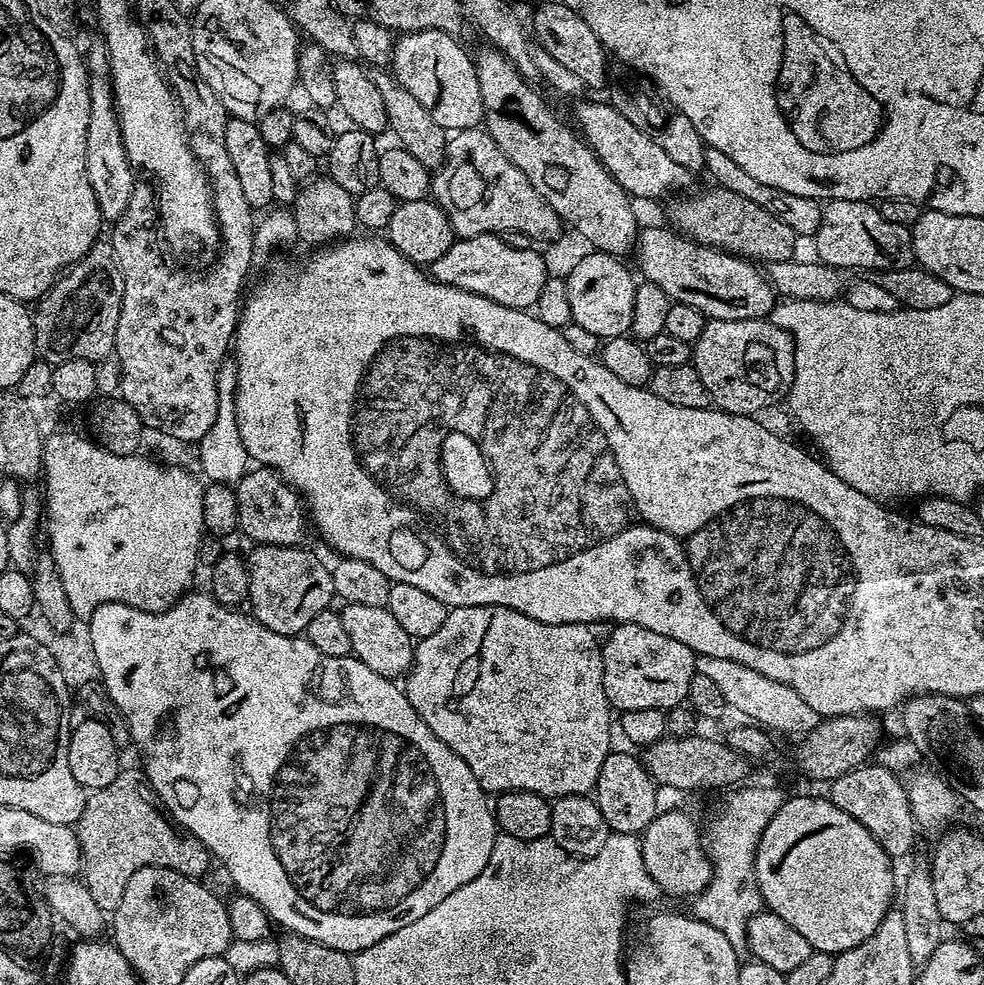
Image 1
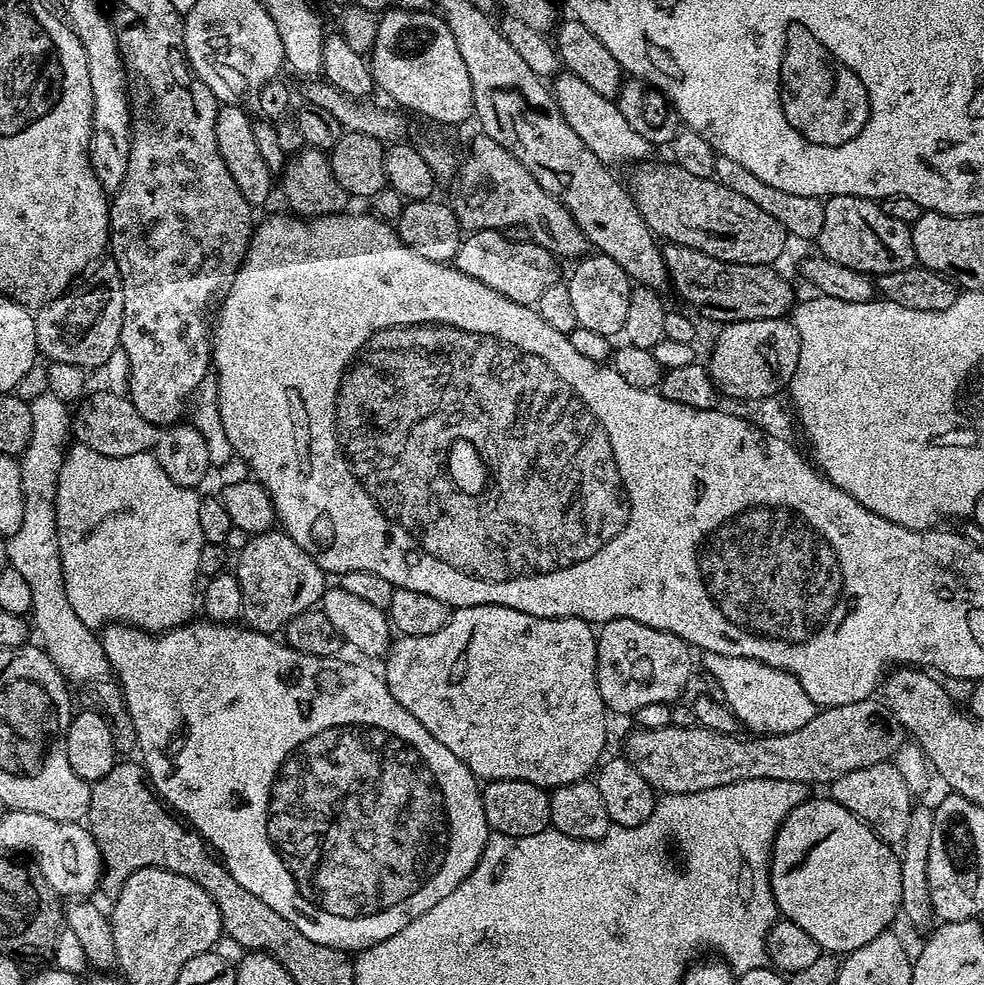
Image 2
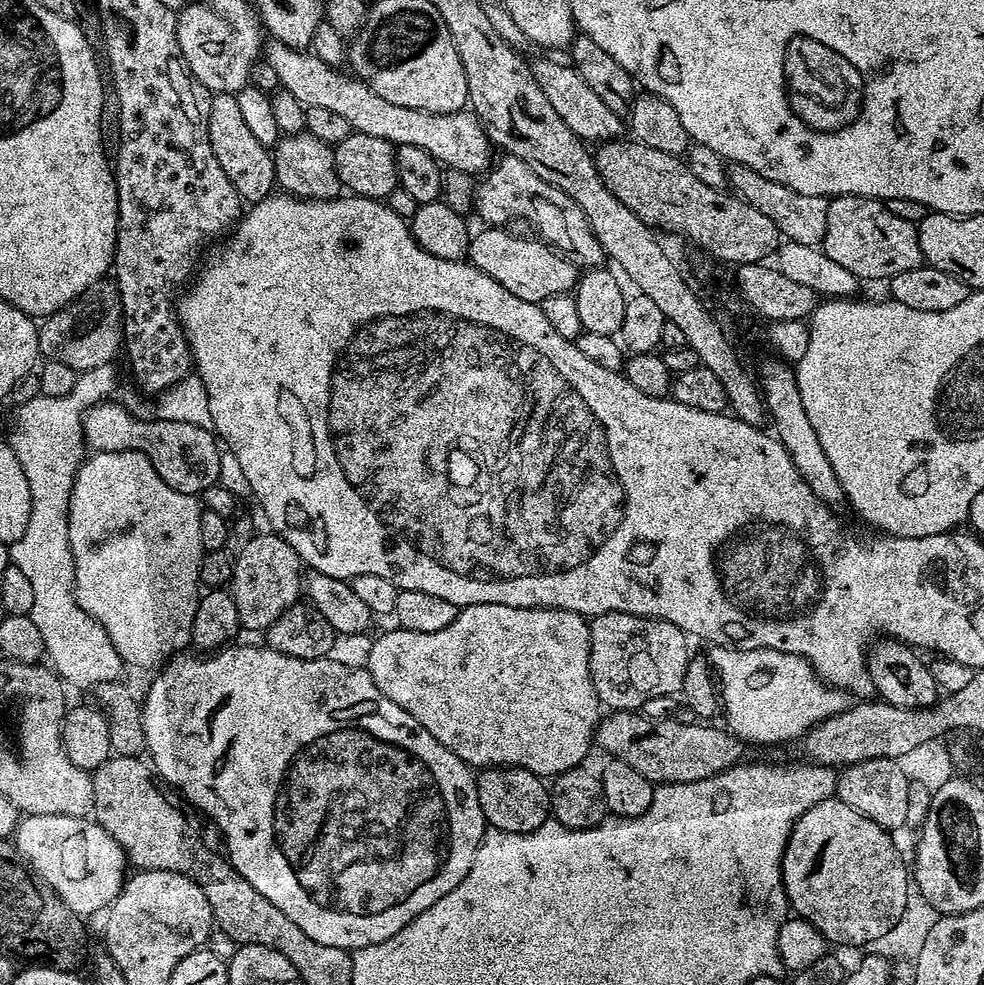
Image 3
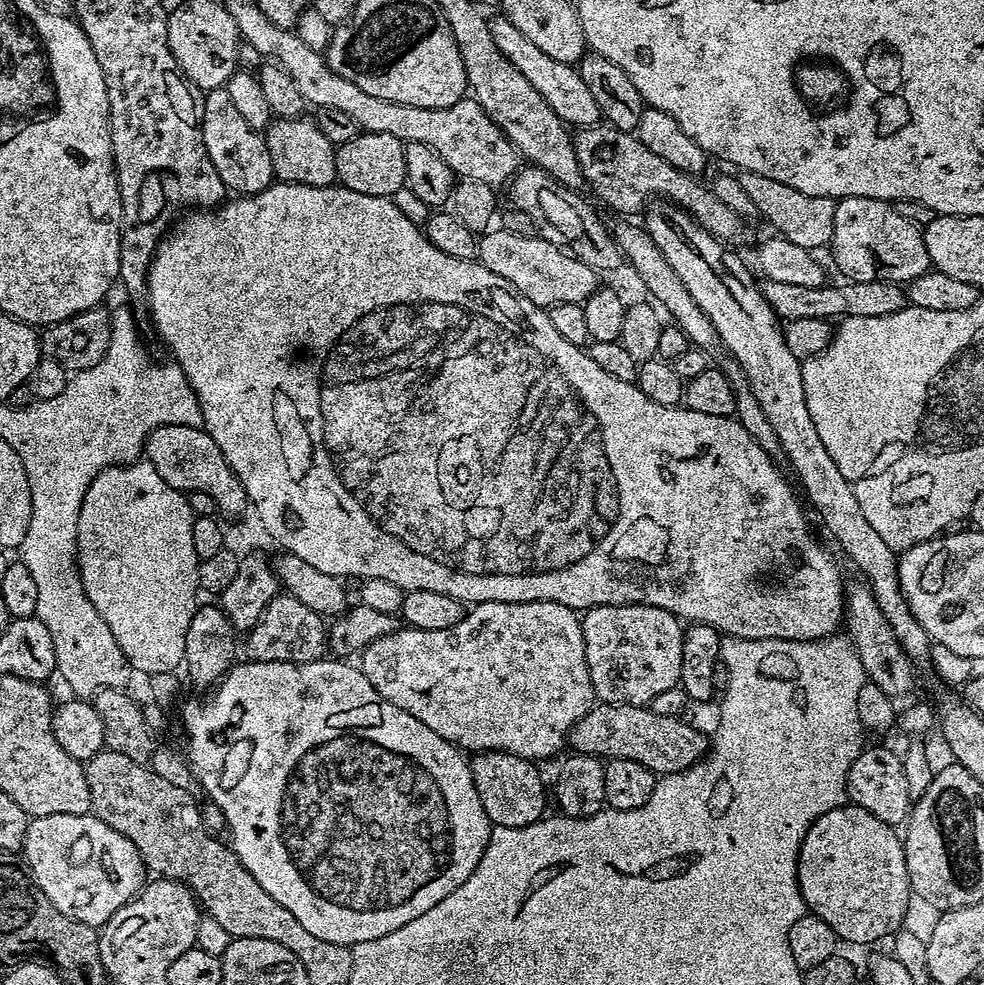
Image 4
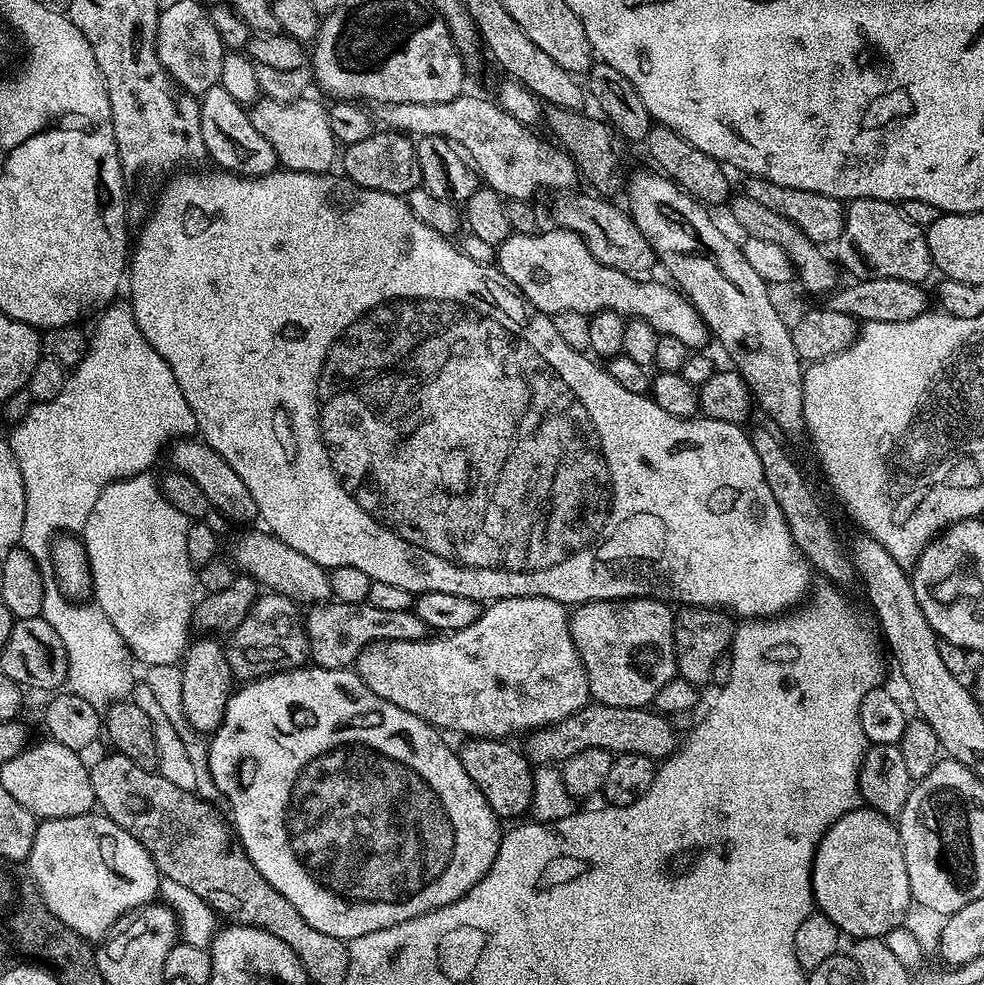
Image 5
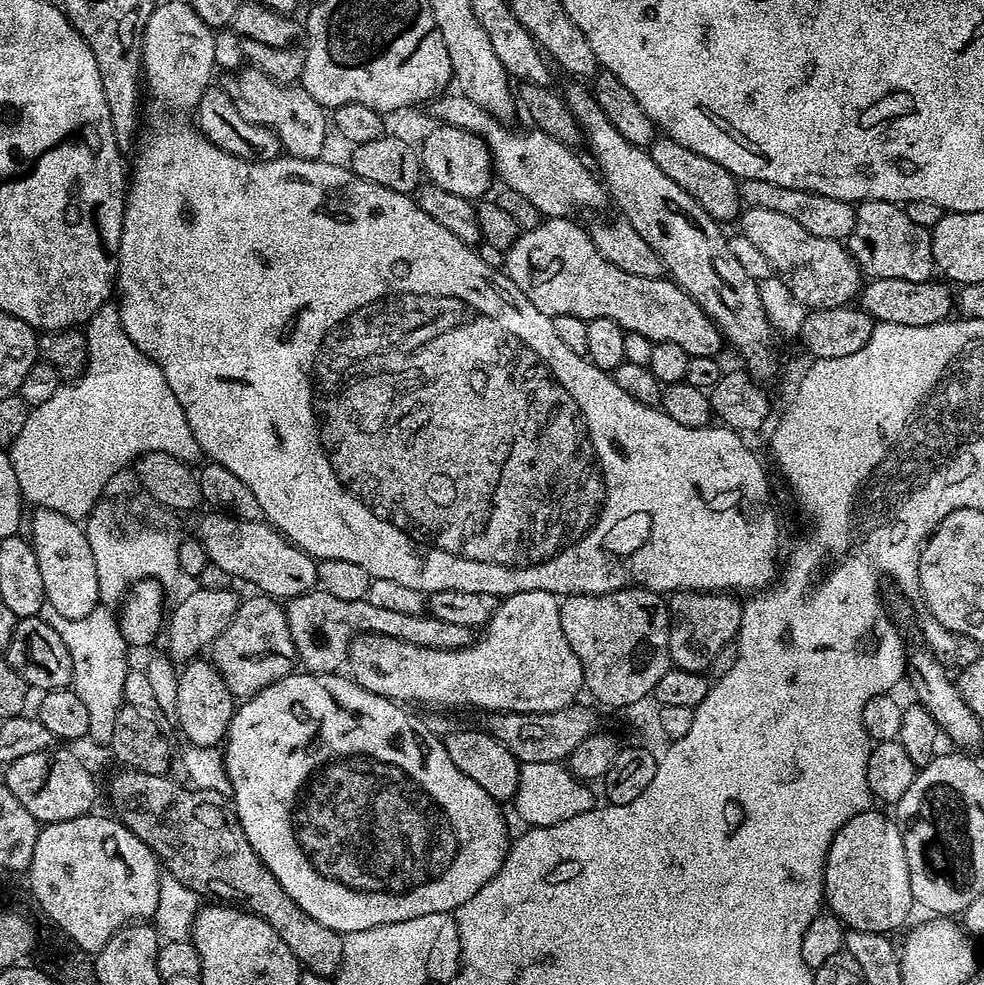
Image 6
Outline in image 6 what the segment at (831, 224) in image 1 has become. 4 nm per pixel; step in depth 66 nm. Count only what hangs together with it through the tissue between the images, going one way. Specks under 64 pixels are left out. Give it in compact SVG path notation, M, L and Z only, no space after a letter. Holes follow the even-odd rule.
M861 200L855 205L856 221L854 230L848 235L847 249L852 253L857 266L865 277L881 280L882 278L906 278L906 282L922 282L933 279L937 271L932 253L932 233L927 228L917 226L904 213L899 203L891 200Z

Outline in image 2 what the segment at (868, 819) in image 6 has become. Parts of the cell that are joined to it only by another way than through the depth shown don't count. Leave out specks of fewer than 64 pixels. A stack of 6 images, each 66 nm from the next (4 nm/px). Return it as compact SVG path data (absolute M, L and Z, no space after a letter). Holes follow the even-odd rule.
M806 798L786 814L778 834L772 839L768 873L777 913L794 922L794 926L802 926L828 954L847 954L866 946L866 942L874 942L878 934L893 927L892 919L901 915L902 870L893 845L878 838L871 826L830 798Z

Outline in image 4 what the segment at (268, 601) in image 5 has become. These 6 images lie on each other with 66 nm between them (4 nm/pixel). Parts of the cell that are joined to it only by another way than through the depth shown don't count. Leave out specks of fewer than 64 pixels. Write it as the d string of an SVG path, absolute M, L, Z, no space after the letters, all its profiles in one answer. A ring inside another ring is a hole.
M277 594L262 618L246 633L242 648L248 651L247 659L269 660L270 662L290 662L291 664L309 664L323 660L328 648L328 634L325 617L320 616L310 606L298 602L298 598L287 594Z

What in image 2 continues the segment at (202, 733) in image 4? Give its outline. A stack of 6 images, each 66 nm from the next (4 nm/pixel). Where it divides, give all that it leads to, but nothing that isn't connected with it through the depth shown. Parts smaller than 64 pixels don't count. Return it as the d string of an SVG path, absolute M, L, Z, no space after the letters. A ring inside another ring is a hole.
M189 622L159 634L141 631L130 624L110 623L103 629L100 644L109 669L124 692L137 731L136 747L144 755L142 767L152 787L173 812L195 828L215 851L216 848L220 851L219 859L234 874L234 882L262 898L270 910L282 914L290 926L302 930L310 942L341 950L363 950L390 938L390 934L398 934L402 926L410 926L418 914L426 914L430 906L442 902L454 886L472 873L490 835L480 797L481 785L462 761L454 758L406 706L396 701L377 673L375 676L370 669L336 656L302 654L287 643L276 641L269 633L254 632L247 626L196 623Z

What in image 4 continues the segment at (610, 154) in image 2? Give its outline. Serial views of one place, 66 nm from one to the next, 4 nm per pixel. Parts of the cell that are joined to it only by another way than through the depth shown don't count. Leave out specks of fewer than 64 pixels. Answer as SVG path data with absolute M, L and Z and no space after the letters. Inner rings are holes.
M496 14L496 17L493 15L488 25L498 50L502 50L502 54L506 54L510 63L526 77L526 82L530 82L530 86L534 86L534 90L546 98L546 106L550 106L550 110L554 110L560 120L569 126L587 126L601 119L600 107L598 102L594 102L594 94L590 94L586 82L582 82L579 71L573 65L557 62L550 58L550 54L538 50L538 46L534 46L534 42L530 42L530 38L526 38L526 34L522 34L522 30L518 30L518 26L511 24L503 14Z

